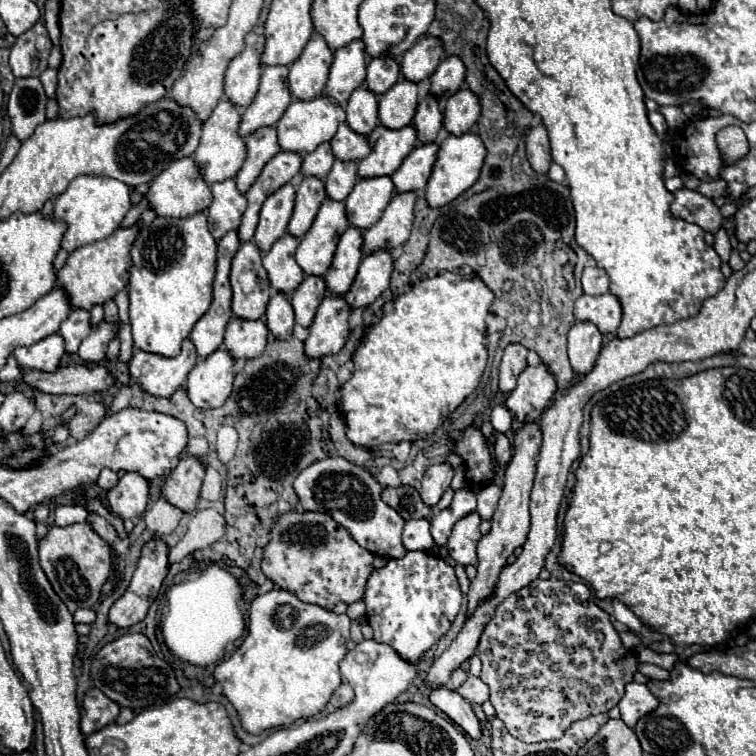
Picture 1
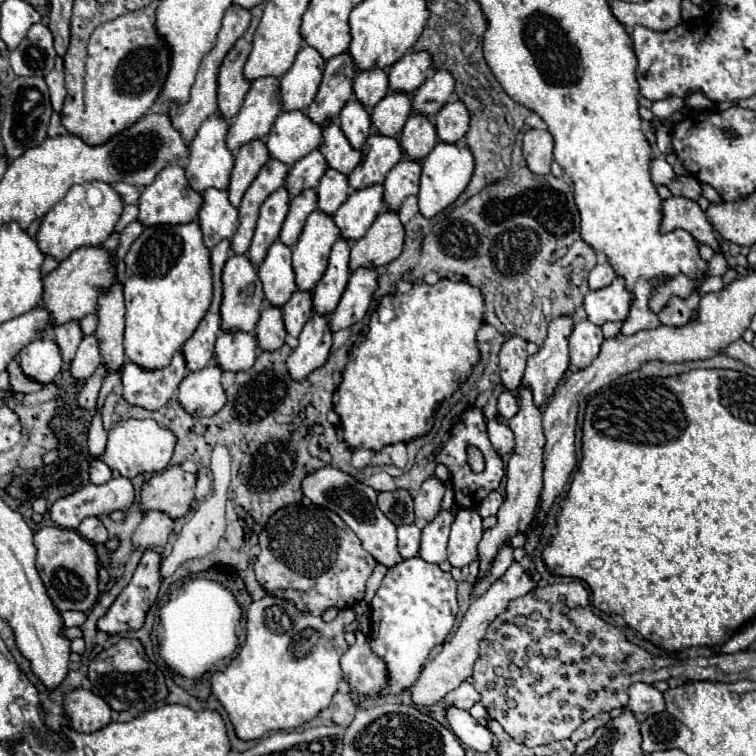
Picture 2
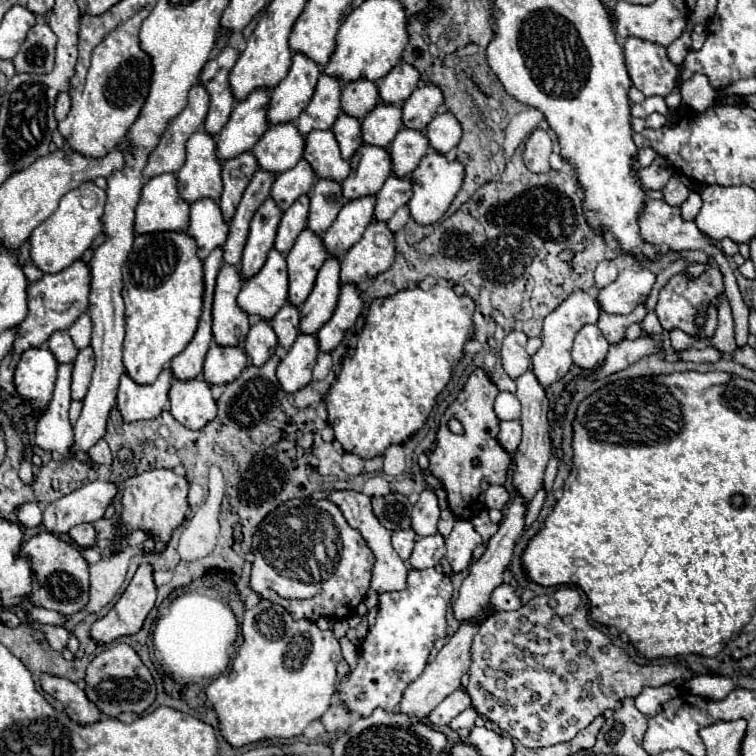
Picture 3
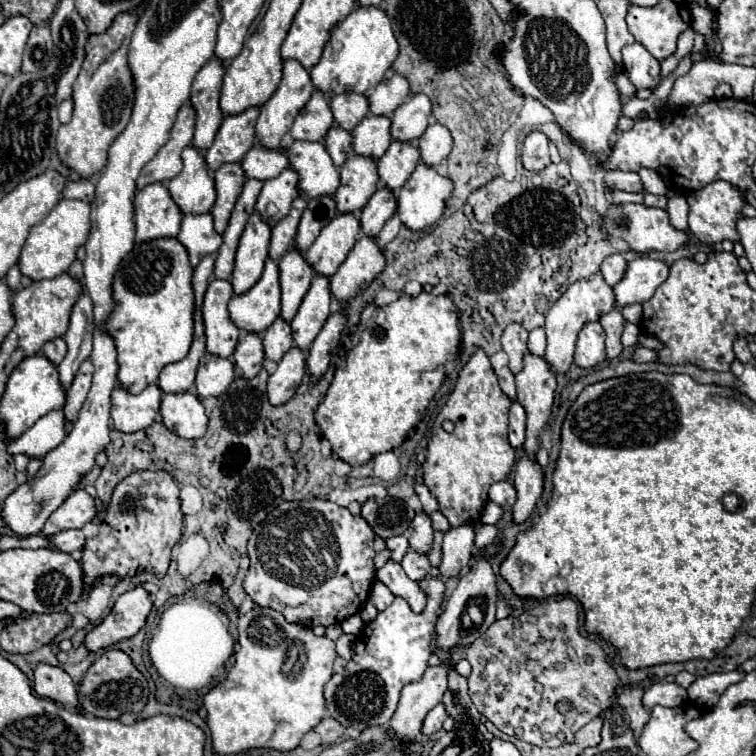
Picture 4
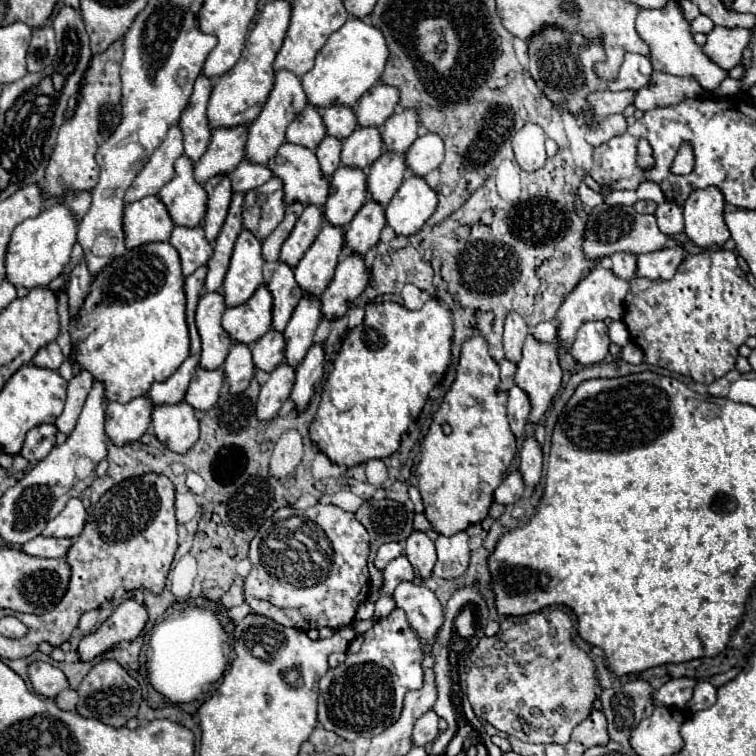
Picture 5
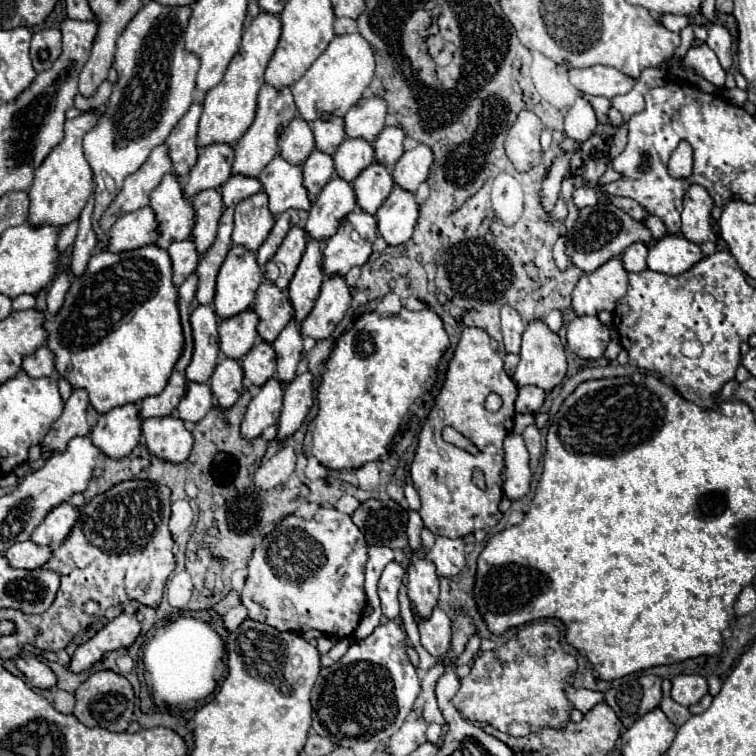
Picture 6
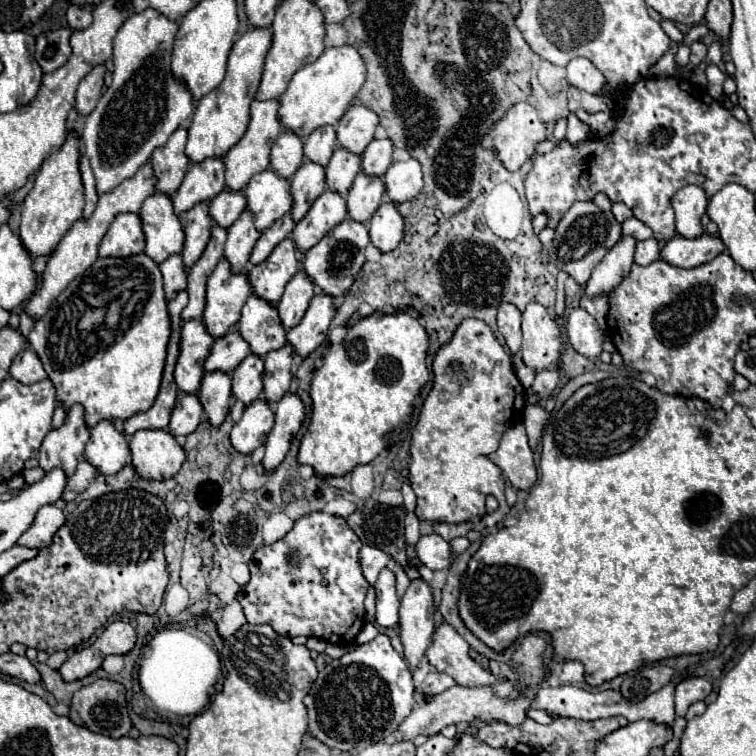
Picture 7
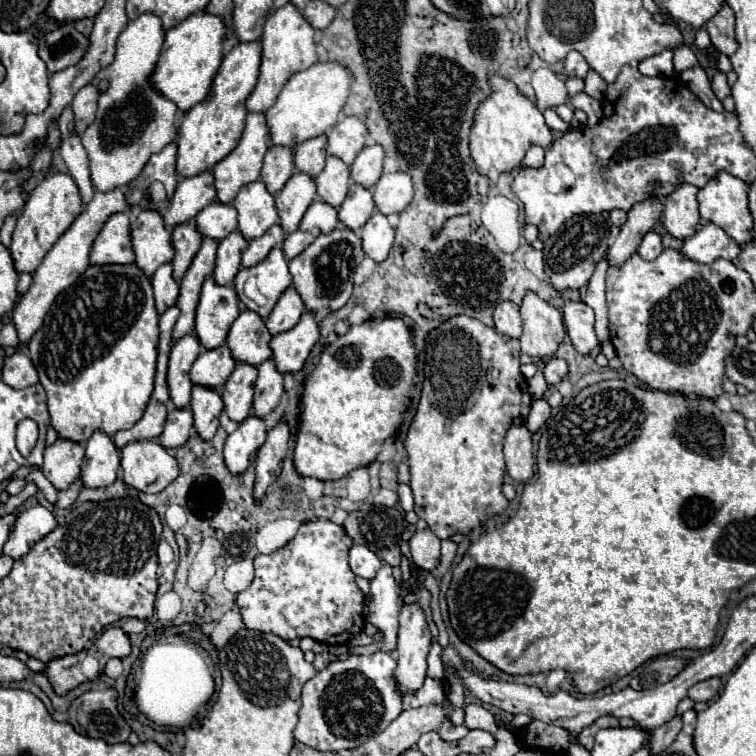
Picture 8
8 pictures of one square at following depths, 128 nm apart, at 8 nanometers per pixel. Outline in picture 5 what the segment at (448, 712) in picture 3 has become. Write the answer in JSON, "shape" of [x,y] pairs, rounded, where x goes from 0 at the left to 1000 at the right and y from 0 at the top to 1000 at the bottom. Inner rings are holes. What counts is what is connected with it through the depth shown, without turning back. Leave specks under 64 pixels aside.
{"shape":[[[566,939],[561,947],[556,947],[548,958],[548,971],[545,971],[545,984],[548,987],[563,987],[571,984],[574,976],[579,974],[579,944],[574,939]]]}

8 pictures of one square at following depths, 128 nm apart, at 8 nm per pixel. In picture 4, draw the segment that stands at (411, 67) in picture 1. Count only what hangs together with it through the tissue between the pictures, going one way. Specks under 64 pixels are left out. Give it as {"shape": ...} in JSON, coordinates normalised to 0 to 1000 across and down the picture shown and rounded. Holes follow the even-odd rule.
{"shape":[[[513,98],[500,114],[487,122],[489,148],[497,153],[516,153],[542,124],[540,106],[529,98]]]}

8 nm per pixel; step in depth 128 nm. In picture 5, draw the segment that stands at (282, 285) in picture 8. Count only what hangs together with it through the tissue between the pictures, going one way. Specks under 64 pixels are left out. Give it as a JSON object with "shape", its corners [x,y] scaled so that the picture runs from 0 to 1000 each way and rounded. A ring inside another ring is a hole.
{"shape":[[[405,272],[399,286],[394,288],[386,310],[373,325],[370,347],[378,347],[381,352],[392,352],[402,333],[410,328],[415,315],[421,312],[423,302],[429,296],[429,278],[423,272]]]}

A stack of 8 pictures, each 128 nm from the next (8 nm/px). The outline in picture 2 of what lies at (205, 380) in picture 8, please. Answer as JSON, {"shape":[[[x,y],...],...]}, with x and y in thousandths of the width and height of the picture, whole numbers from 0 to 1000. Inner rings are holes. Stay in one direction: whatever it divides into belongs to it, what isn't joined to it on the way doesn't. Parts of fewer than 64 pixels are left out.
{"shape":[[[365,317],[341,354],[341,365],[349,376],[352,397],[360,405],[376,405],[376,399],[381,399],[381,394],[394,384],[384,339],[386,339],[386,328]]]}

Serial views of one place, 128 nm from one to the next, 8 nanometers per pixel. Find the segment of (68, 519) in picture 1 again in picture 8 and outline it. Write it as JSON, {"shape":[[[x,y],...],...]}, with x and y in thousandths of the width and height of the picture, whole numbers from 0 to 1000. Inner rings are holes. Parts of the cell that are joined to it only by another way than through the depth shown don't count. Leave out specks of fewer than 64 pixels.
{"shape":[[[40,669],[26,675],[3,733],[16,735],[19,741],[29,738],[50,714],[63,709],[74,696],[77,690],[71,680],[58,669]]]}

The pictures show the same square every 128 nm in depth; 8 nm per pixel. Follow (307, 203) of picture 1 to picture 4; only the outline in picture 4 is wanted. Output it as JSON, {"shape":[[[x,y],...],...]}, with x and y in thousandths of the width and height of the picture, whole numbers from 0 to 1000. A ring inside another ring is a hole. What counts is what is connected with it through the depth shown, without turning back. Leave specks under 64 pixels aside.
{"shape":[[[394,259],[386,267],[386,275],[381,280],[381,286],[376,286],[362,302],[360,302],[360,317],[357,317],[357,341],[360,344],[370,344],[376,333],[381,333],[389,325],[389,315],[394,307],[394,294],[397,286],[405,275],[405,262]]]}

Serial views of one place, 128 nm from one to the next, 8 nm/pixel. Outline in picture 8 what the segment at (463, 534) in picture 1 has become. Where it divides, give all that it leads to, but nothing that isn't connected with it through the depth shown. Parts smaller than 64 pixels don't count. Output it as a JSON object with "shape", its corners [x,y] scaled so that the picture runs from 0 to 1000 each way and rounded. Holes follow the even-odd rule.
{"shape":[[[550,701],[542,712],[542,730],[548,749],[574,754],[582,743],[582,712],[571,701]]]}

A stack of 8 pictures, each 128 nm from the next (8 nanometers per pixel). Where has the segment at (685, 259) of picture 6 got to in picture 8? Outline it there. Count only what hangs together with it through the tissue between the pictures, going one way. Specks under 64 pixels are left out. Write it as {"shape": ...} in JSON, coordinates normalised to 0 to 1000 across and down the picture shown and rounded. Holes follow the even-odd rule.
{"shape":[[[934,296],[918,312],[907,315],[899,333],[910,344],[926,349],[942,349],[947,341],[971,344],[979,336],[981,325],[976,325],[952,299]]]}

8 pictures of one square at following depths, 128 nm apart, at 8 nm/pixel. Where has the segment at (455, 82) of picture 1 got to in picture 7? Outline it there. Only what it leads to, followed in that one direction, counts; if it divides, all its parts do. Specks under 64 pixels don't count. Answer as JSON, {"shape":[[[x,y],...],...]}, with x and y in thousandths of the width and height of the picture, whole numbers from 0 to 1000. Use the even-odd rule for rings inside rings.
{"shape":[[[492,185],[479,204],[479,225],[489,233],[505,233],[519,217],[519,185]]]}

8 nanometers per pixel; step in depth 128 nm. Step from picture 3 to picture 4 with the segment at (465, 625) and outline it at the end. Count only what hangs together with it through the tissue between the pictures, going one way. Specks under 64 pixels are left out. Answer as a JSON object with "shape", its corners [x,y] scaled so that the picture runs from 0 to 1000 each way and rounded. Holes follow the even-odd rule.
{"shape":[[[587,873],[582,876],[579,881],[566,881],[561,894],[553,899],[553,902],[542,902],[532,910],[532,921],[529,921],[529,929],[526,929],[526,937],[521,942],[521,947],[516,950],[513,955],[513,963],[524,968],[524,974],[529,979],[537,979],[537,981],[560,981],[562,991],[566,992],[567,987],[571,989],[574,980],[563,975],[557,978],[557,963],[563,944],[579,931],[585,929],[585,921],[590,918],[593,913],[593,892],[601,886],[601,878],[595,873]]]}

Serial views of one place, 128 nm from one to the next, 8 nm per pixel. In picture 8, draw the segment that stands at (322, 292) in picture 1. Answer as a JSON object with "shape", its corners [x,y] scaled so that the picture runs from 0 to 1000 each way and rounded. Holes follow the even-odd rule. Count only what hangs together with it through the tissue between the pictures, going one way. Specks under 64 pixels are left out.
{"shape":[[[315,481],[294,513],[299,545],[312,558],[320,558],[333,545],[339,497],[341,497],[341,489],[336,484]]]}

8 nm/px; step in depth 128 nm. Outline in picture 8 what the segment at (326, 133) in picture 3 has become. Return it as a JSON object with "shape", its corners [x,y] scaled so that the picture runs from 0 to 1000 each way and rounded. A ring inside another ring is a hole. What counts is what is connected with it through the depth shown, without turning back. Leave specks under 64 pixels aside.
{"shape":[[[347,238],[323,246],[307,270],[315,278],[315,304],[325,317],[344,315],[360,296],[368,294],[362,259]]]}

